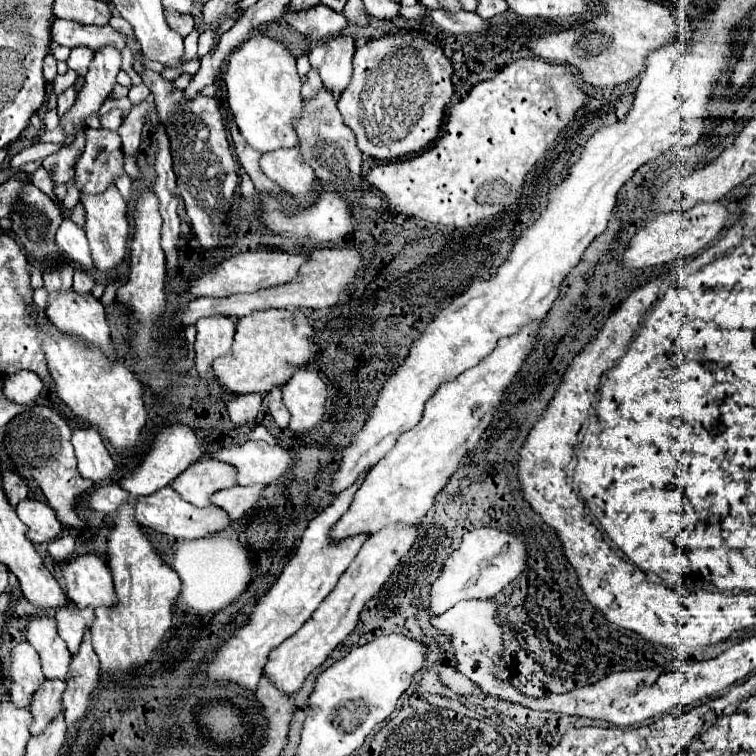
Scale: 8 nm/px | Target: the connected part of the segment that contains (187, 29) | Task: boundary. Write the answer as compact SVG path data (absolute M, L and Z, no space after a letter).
M166 8L164 14L166 14L166 22L168 22L168 26L170 26L174 32L178 32L180 36L188 36L188 34L192 32L192 28L194 28L194 20L192 20L190 14L180 14L180 12L170 10L170 8Z

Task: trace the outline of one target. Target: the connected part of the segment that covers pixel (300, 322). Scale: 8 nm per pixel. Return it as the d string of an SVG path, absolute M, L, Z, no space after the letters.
M256 310L254 314L242 316L236 326L230 352L212 362L214 380L232 394L266 394L272 386L282 386L282 382L286 382L300 364L310 362L316 354L310 348L310 320L298 310Z

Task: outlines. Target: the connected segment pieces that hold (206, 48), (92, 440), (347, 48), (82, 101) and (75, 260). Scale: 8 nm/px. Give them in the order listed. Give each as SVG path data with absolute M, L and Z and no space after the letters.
M208 30L200 34L198 39L198 58L203 57L209 53L214 44L215 30Z
M74 428L72 446L82 478L90 478L90 482L96 484L114 472L114 460L110 458L102 442L102 434L96 428Z
M352 34L328 38L310 50L310 64L318 68L322 84L332 90L334 96L340 96L351 80L354 52Z
M104 46L94 54L90 62L86 84L80 90L74 106L64 114L64 128L70 134L74 128L84 130L84 122L92 112L98 112L112 88L116 86L116 74L120 70L122 56L114 46Z
M64 218L62 224L58 226L56 244L60 246L60 252L68 262L82 266L86 272L94 270L90 250L86 246L86 236L82 234L82 228L76 226L70 218Z

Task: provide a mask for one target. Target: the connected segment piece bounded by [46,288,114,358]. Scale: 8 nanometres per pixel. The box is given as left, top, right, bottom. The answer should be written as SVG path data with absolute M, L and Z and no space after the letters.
M74 288L62 290L62 292L50 292L48 300L46 300L46 314L54 322L54 326L60 326L62 332L90 340L92 344L100 346L100 350L106 352L106 356L114 358L114 348L112 348L112 342L110 342L110 328L108 328L108 322L106 322L104 306L92 294L80 294Z

